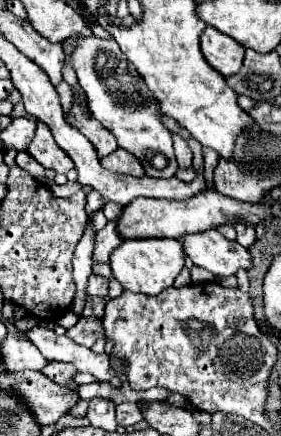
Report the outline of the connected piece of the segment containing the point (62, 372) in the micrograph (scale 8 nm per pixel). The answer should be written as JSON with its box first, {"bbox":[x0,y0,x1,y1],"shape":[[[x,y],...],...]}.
{"bbox":[43,362,77,388],"shape":[[[49,362],[49,366],[45,366],[43,374],[59,384],[67,384],[71,388],[77,388],[73,384],[73,374],[75,374],[75,366],[69,366],[69,364],[61,364],[61,362]]]}

